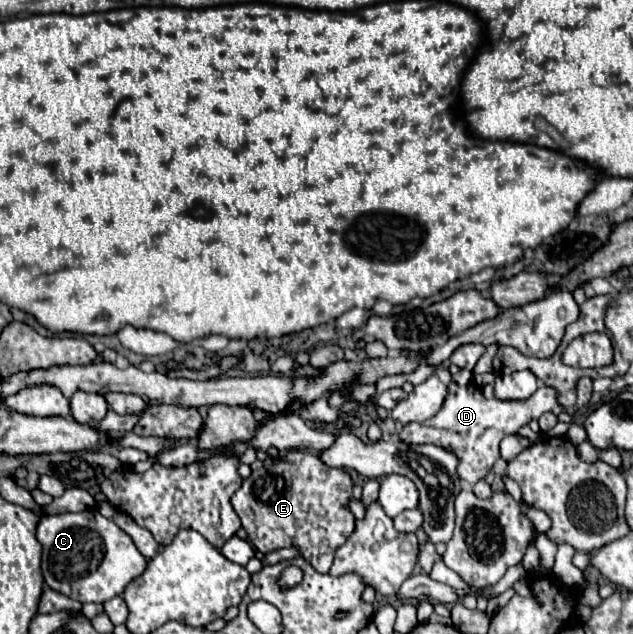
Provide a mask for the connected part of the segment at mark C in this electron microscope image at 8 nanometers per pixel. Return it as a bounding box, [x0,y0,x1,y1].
[37,508,147,604]

